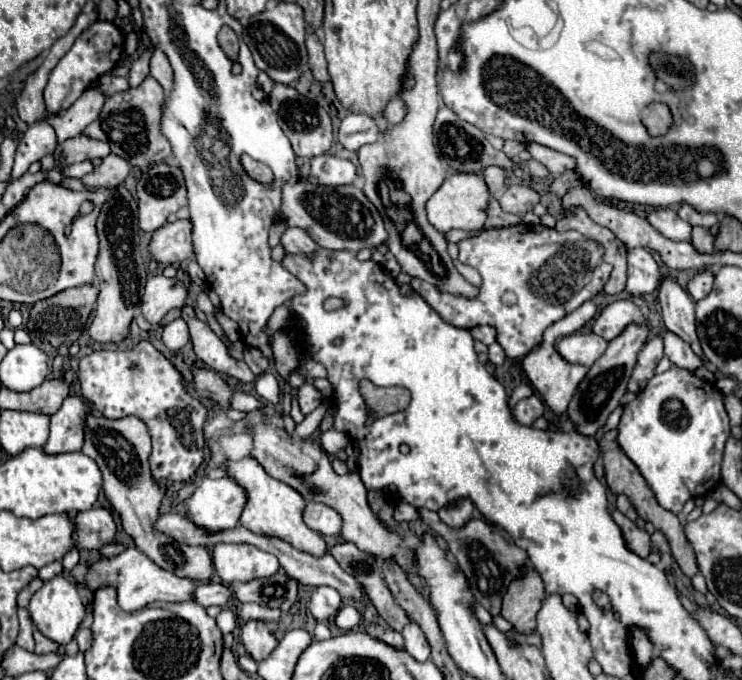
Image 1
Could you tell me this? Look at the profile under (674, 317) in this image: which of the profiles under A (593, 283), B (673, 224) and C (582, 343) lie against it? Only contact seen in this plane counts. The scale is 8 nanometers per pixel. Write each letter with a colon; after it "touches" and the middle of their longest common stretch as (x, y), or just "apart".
A: apart
B: apart
C: apart

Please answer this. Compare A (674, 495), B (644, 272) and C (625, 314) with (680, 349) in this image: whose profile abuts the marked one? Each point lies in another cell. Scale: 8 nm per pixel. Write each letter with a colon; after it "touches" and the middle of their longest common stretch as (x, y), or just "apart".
A: touches (683, 368)
B: apart
C: apart

